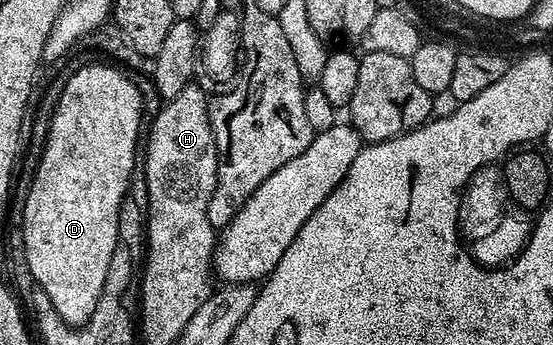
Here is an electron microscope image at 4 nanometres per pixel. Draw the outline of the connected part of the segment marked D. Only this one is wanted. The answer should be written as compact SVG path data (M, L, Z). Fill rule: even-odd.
M86 64L78 68L70 76L70 81L62 88L58 96L58 105L54 108L54 117L50 120L50 133L46 136L46 149L40 152L38 169L34 171L34 181L26 192L26 201L22 211L22 229L24 230L24 246L22 251L28 258L28 266L44 286L44 294L56 306L56 314L60 314L63 324L67 326L81 326L92 318L96 310L98 300L104 290L104 282L108 278L108 270L112 262L112 254L118 245L118 219L121 217L121 206L125 202L127 193L130 191L131 183L135 179L134 163L140 160L140 140L138 144L138 131L142 128L142 92L125 76L127 73L121 67L110 64Z

